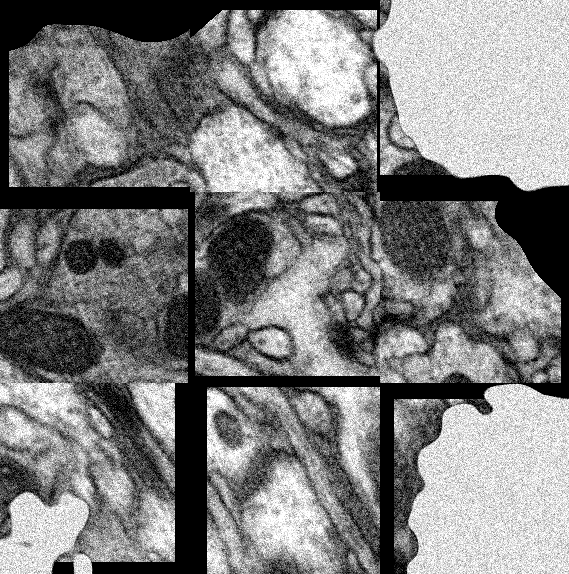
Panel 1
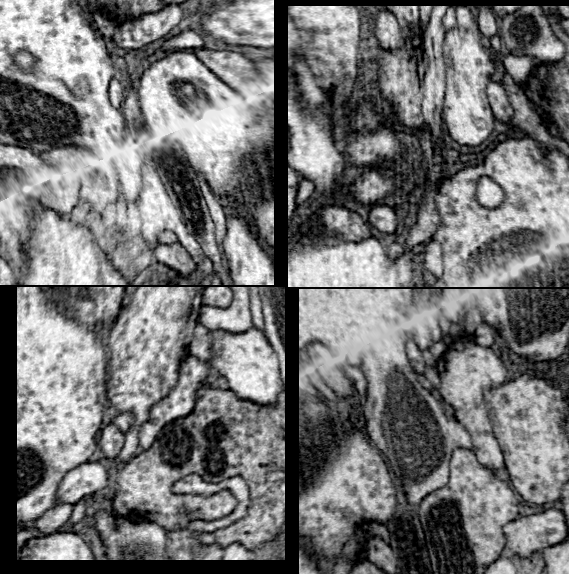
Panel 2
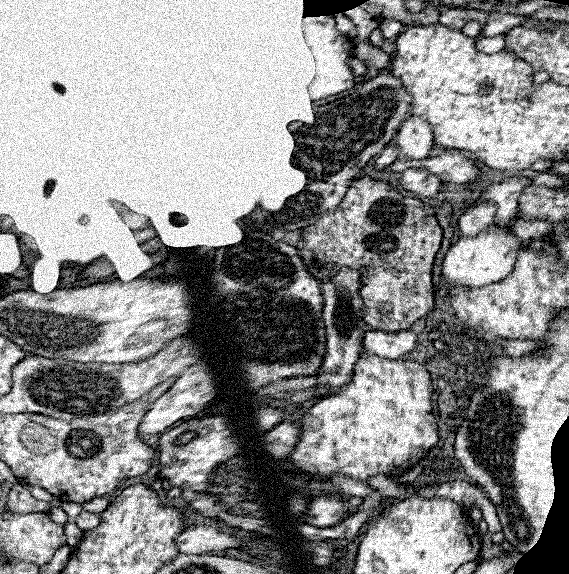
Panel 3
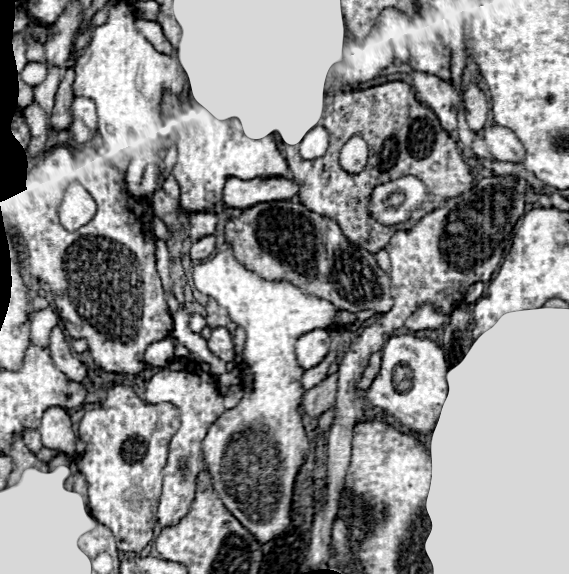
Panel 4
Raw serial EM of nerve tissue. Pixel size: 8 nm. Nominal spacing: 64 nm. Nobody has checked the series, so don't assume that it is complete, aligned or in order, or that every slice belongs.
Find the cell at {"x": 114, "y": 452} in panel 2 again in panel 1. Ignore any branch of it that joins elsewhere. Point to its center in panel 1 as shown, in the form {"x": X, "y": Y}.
{"x": 22, "y": 245}

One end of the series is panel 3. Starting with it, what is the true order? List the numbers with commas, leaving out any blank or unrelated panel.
3, 1, 4, 2

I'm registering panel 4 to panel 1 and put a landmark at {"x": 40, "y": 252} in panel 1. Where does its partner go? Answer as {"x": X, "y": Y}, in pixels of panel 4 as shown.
{"x": 458, "y": 115}

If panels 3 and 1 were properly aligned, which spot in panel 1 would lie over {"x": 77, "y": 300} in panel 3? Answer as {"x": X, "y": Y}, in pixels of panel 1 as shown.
{"x": 362, "y": 482}

